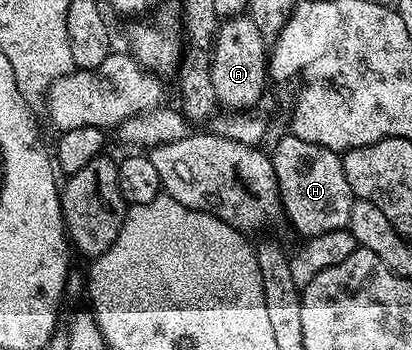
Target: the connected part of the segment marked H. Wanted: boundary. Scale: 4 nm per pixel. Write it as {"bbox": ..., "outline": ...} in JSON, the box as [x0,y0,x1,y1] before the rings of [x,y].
{"bbox":[271,134,355,237],"outline":[[[286,134],[272,150],[271,162],[277,176],[279,194],[285,217],[302,233],[303,237],[324,234],[349,225],[351,210],[355,204],[351,185],[344,175],[341,155],[322,145],[300,140]]]}

